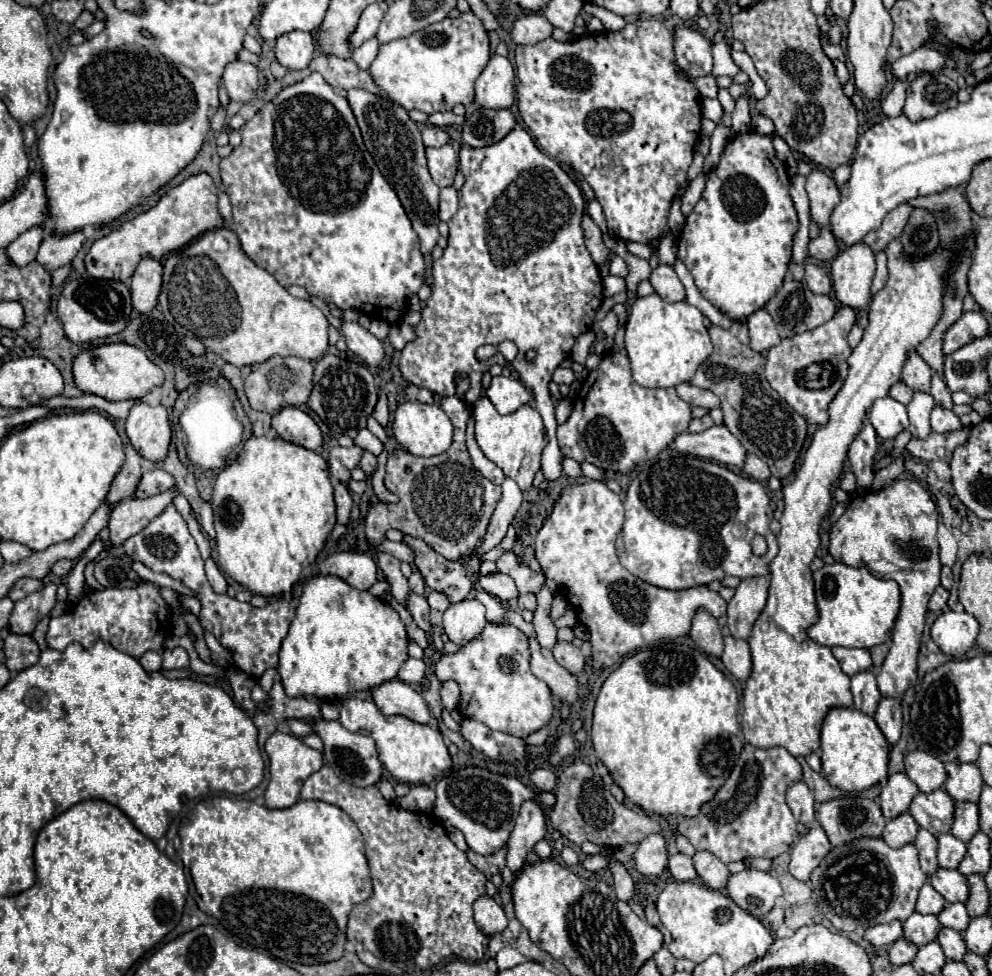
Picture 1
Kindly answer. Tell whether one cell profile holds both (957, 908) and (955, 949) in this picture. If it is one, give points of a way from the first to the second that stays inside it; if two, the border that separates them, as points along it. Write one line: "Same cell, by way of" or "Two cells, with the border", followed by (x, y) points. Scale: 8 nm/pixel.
Two cells, with the border (943, 926), (961, 932)

